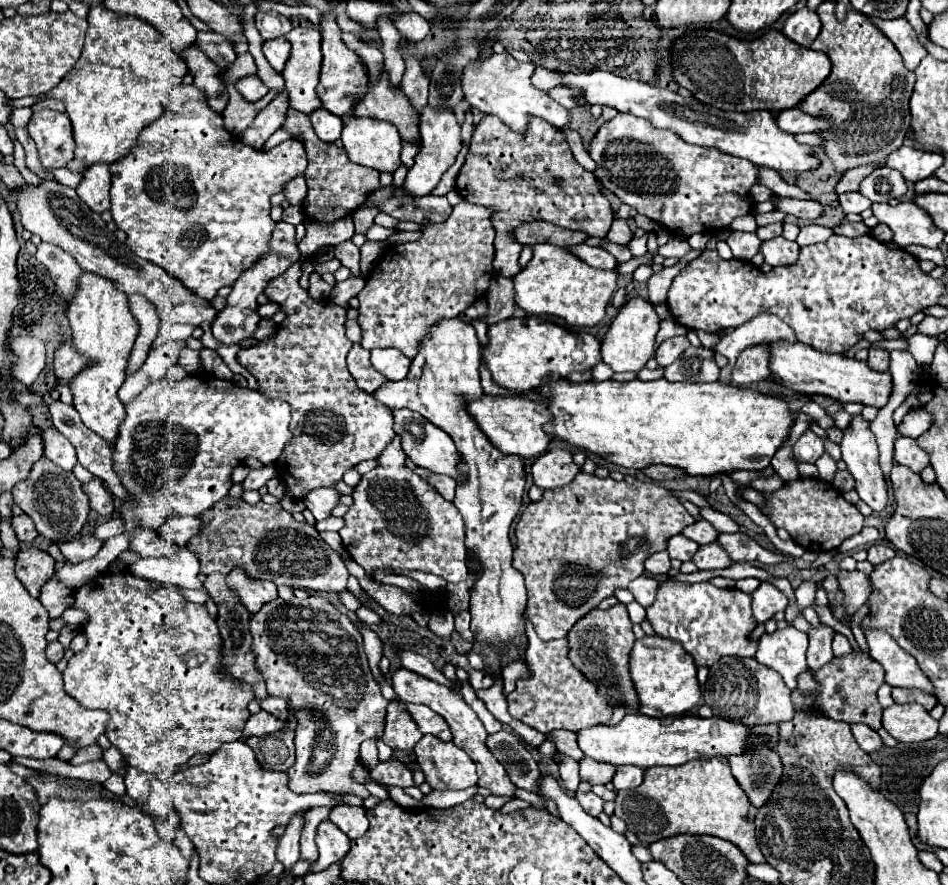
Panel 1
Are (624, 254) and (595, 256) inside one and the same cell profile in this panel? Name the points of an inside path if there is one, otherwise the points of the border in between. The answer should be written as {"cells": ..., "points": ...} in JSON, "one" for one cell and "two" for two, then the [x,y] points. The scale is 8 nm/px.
{"cells":"two","points":[[603,248],[605,250],[608,250],[611,254],[614,254],[616,256],[617,262]]}

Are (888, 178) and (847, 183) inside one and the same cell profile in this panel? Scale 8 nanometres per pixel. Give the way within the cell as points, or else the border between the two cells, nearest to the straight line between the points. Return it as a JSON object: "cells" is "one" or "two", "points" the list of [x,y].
{"cells":"two","points":[[859,192],[862,179],[871,175],[877,166]]}

